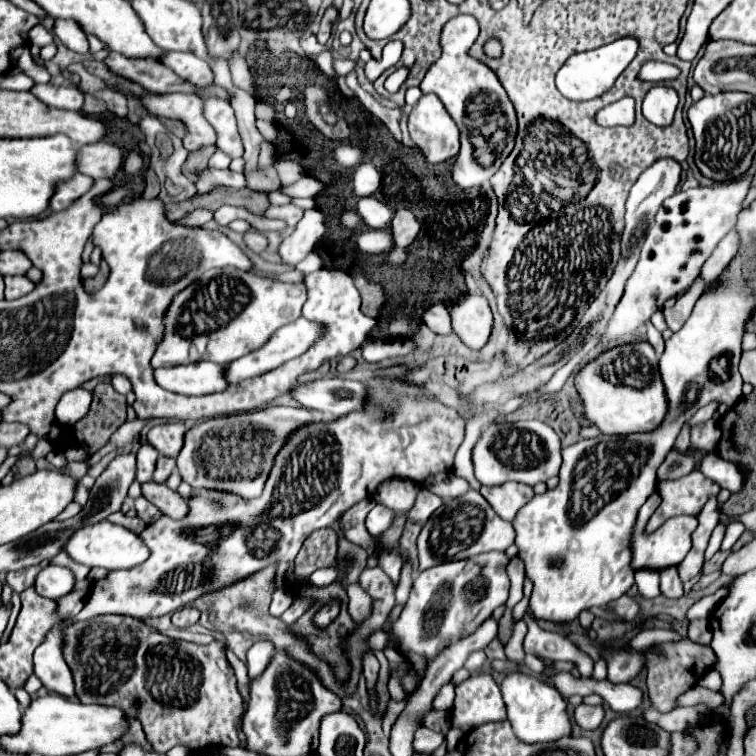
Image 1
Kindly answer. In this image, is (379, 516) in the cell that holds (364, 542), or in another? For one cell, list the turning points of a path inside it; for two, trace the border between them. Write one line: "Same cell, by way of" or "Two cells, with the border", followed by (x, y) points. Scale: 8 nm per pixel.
Two cells, with the border (374, 537), (373, 535), (370, 535), (370, 532), (366, 529), (365, 518), (377, 504)

